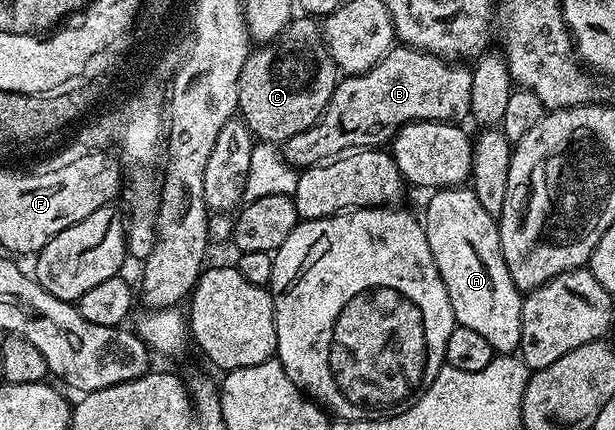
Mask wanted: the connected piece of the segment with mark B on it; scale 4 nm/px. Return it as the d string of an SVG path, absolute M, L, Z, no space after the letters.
M392 47L371 69L364 73L347 75L336 84L333 95L325 111L305 131L282 142L281 152L284 160L296 171L308 169L311 165L326 163L344 151L383 147L394 138L399 128L411 121L449 121L458 122L458 117L470 114L470 91L472 90L472 70L463 63L435 57L422 49Z

